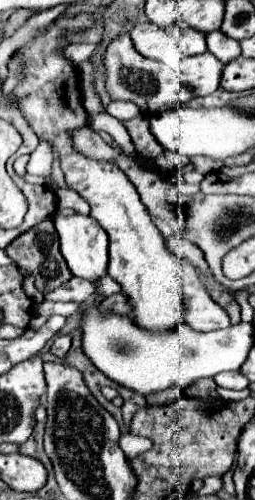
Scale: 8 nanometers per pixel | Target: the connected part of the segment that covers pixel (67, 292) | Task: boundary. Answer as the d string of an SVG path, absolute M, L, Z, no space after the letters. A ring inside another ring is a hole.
M72 277L68 283L60 285L56 291L46 293L44 299L48 301L72 301L72 303L84 303L94 295L96 287L88 279L78 279Z

